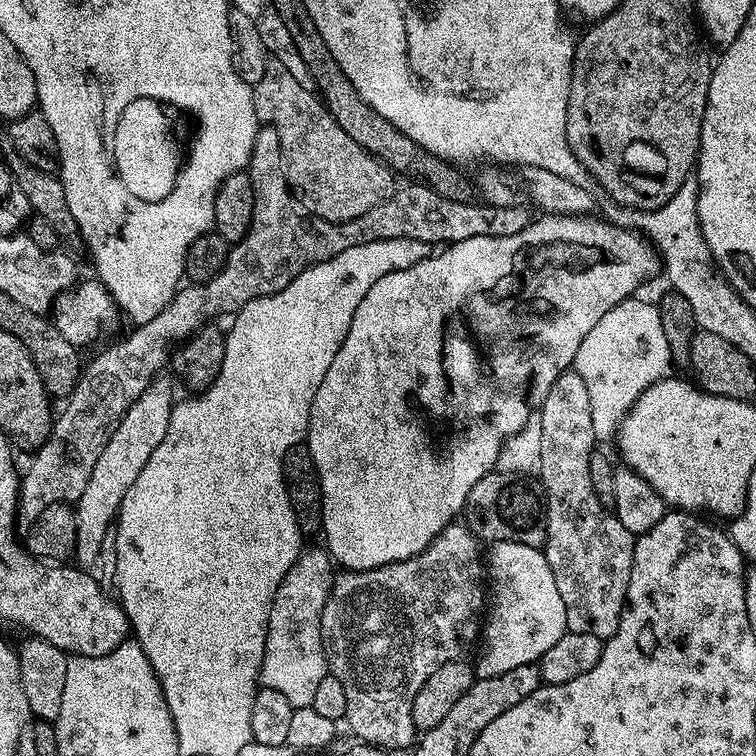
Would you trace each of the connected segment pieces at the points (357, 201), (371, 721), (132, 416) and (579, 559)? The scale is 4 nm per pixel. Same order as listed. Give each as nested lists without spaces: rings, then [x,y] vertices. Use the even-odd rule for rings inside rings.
[[[269,63],[262,78],[254,85],[252,97],[257,121],[278,130],[284,176],[299,207],[309,217],[344,224],[395,194],[397,173],[358,146],[358,142],[334,122],[319,95],[312,88],[302,86],[286,66]]]
[[[453,522],[447,524],[434,542],[417,556],[365,572],[344,570],[333,579],[322,610],[320,633],[329,673],[338,678],[346,690],[346,724],[352,727],[357,741],[385,750],[413,747],[418,733],[412,717],[412,703],[418,690],[422,690],[426,678],[434,674],[438,666],[461,659],[464,651],[477,643],[482,631],[486,568],[479,547],[481,545],[467,524]]]
[[[161,374],[152,380],[150,386],[146,386],[144,393],[126,410],[114,434],[110,434],[110,442],[102,446],[102,454],[98,454],[98,462],[90,474],[90,482],[86,482],[86,490],[82,490],[82,498],[76,500],[74,560],[81,569],[88,570],[98,557],[102,538],[105,537],[106,530],[114,526],[122,498],[126,498],[126,490],[137,484],[140,469],[148,466],[150,454],[154,454],[166,430],[172,427],[174,397],[172,397],[172,384],[166,377],[167,375]]]
[[[575,370],[563,372],[554,382],[554,386],[550,386],[550,394],[546,394],[546,398],[540,403],[538,415],[542,422],[542,470],[538,480],[542,485],[543,495],[546,497],[546,538],[544,539],[542,551],[546,562],[550,562],[550,570],[554,570],[554,583],[558,586],[558,594],[562,594],[562,606],[566,606],[566,626],[568,631],[577,632],[578,634],[594,634],[598,639],[605,641],[609,636],[615,634],[620,616],[624,613],[624,599],[630,582],[630,570],[634,562],[636,537],[632,535],[630,530],[626,530],[626,526],[622,526],[622,522],[618,522],[615,511],[608,511],[603,508],[597,494],[594,492],[594,486],[591,484],[589,462],[598,441],[594,434],[594,422],[590,418],[590,394],[586,391],[586,382],[582,382],[582,378]]]

